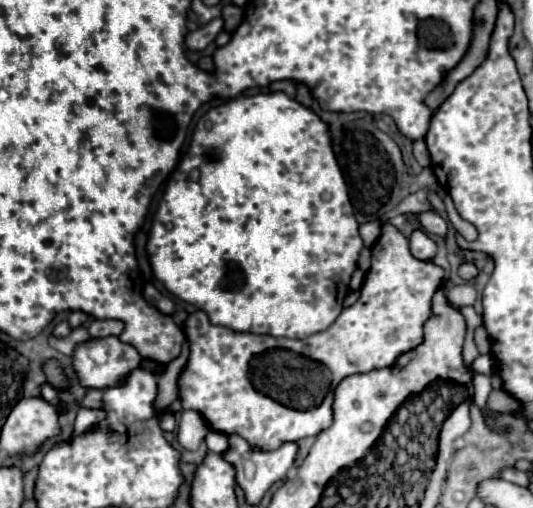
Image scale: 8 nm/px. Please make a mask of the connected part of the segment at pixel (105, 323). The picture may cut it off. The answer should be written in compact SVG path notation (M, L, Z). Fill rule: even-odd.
M95 319L89 325L89 337L91 339L121 335L121 331L123 331L123 321L117 321L117 319Z

